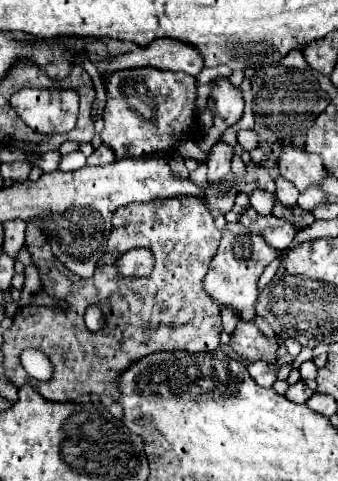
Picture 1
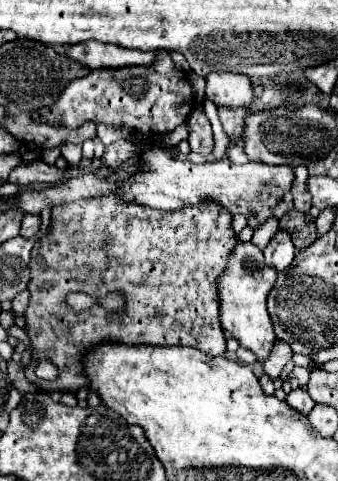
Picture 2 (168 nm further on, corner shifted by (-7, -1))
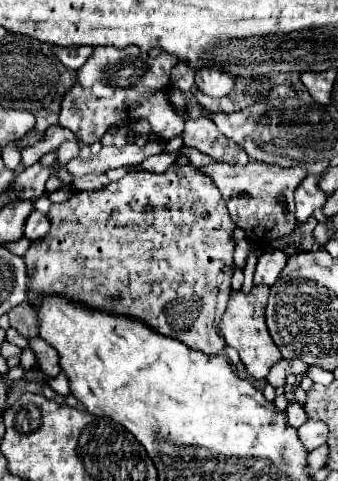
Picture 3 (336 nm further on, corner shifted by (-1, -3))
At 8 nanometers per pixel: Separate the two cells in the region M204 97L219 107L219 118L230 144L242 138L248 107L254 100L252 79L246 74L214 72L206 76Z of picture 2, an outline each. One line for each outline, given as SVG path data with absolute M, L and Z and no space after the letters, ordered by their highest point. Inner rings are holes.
M214 72L206 76L204 97L217 107L248 109L254 100L252 79L246 74Z
M219 107L218 110L223 130L225 130L229 140L231 140L230 144L237 144L239 138L242 138L244 123L249 113L248 109L244 107L236 109Z

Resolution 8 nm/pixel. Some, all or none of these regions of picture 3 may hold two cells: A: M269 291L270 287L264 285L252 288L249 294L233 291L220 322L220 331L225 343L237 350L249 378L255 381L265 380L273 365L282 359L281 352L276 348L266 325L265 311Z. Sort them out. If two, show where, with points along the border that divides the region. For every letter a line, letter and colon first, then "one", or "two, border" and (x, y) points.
A: one

